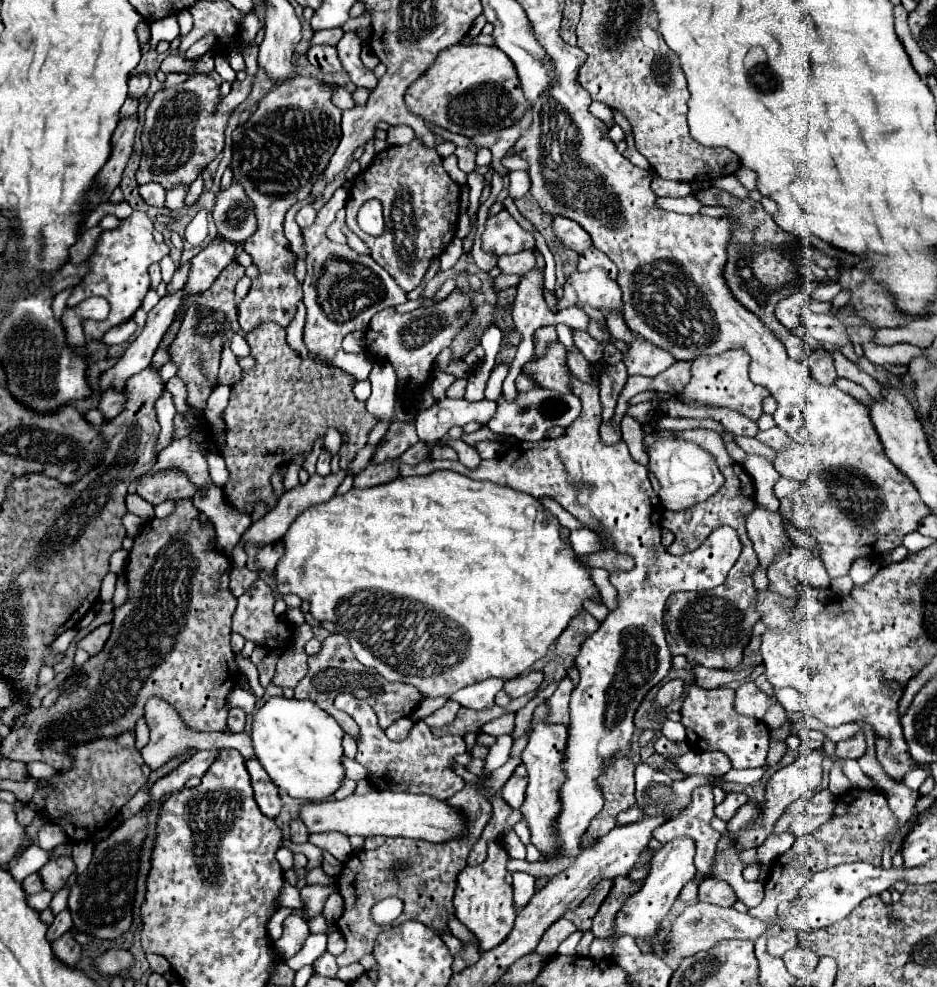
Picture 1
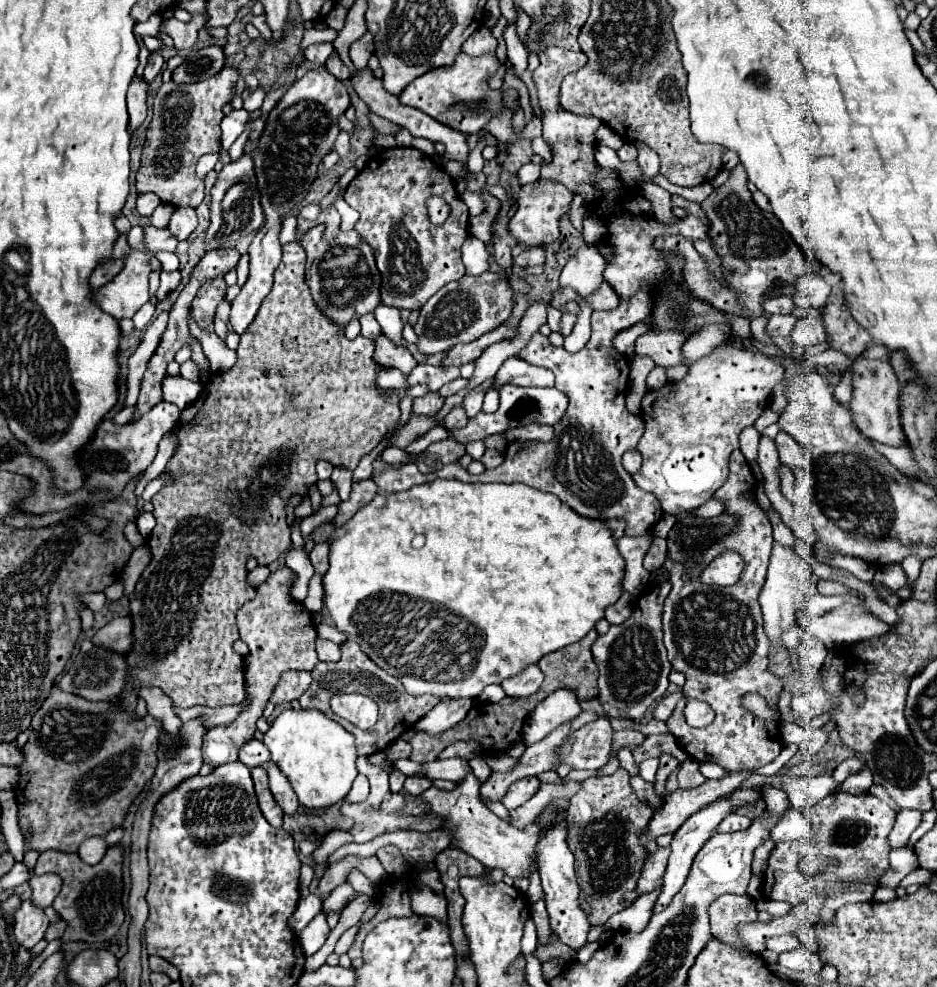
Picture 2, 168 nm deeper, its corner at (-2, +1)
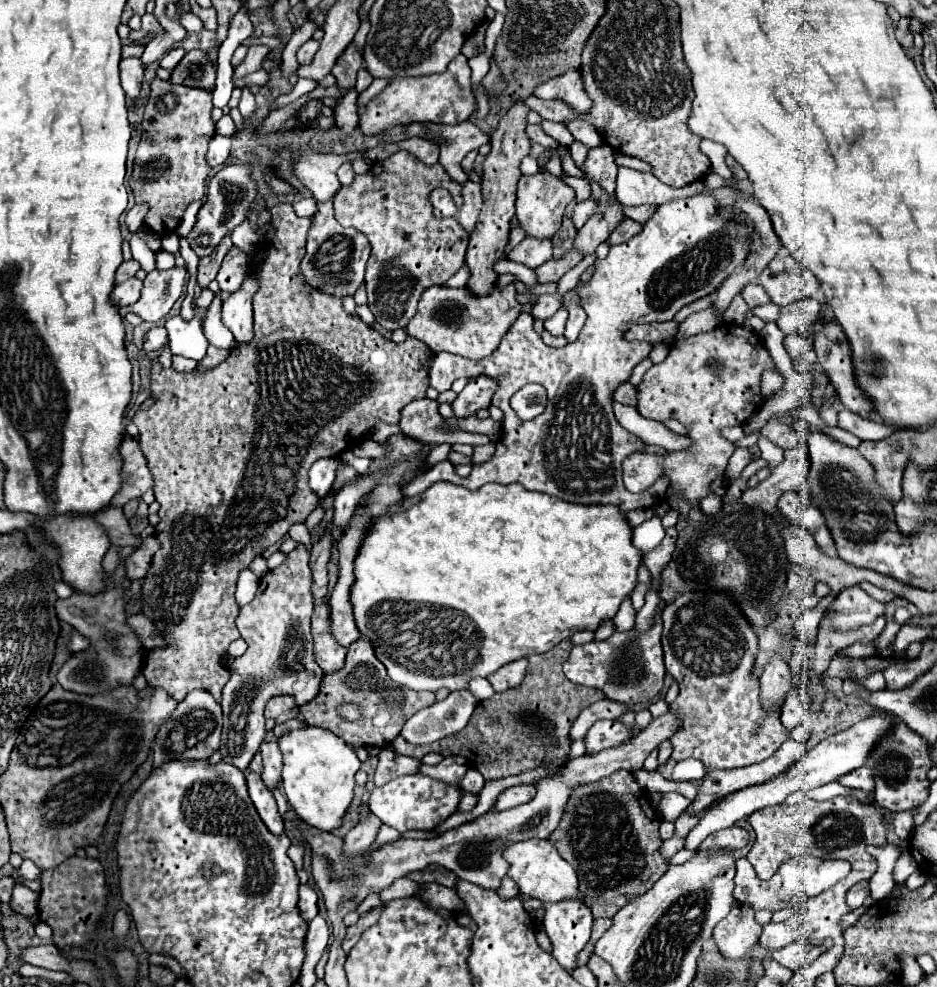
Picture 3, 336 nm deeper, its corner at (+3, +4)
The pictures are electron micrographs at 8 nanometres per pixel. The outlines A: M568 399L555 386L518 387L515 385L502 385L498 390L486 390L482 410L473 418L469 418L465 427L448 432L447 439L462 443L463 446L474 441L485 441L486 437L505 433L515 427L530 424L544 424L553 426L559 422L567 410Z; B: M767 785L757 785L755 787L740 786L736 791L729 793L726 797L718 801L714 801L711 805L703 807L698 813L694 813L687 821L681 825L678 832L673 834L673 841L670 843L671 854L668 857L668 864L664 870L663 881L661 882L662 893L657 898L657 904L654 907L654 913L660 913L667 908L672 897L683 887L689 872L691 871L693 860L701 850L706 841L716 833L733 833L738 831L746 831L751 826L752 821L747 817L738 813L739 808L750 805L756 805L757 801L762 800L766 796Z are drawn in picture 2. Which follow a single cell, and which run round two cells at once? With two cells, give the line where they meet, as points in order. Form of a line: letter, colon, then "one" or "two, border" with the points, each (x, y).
A: two, border (498, 390), (499, 403), (495, 411), (488, 413), (481, 410)
B: two, border (737, 811), (729, 814), (715, 828), (716, 831)

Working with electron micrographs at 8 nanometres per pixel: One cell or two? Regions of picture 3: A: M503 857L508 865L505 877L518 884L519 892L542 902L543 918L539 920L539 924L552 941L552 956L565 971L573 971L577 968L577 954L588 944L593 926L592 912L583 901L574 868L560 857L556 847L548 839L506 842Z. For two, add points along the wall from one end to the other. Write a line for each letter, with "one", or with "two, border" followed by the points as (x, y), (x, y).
A: two, border (582, 899), (566, 897), (557, 901), (542, 902)

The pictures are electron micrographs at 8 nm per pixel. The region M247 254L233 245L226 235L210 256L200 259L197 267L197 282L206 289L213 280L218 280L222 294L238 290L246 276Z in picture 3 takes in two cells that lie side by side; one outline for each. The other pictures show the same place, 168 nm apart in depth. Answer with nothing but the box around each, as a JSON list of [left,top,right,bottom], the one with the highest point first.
[[197,235,233,289],[215,246,247,294]]

